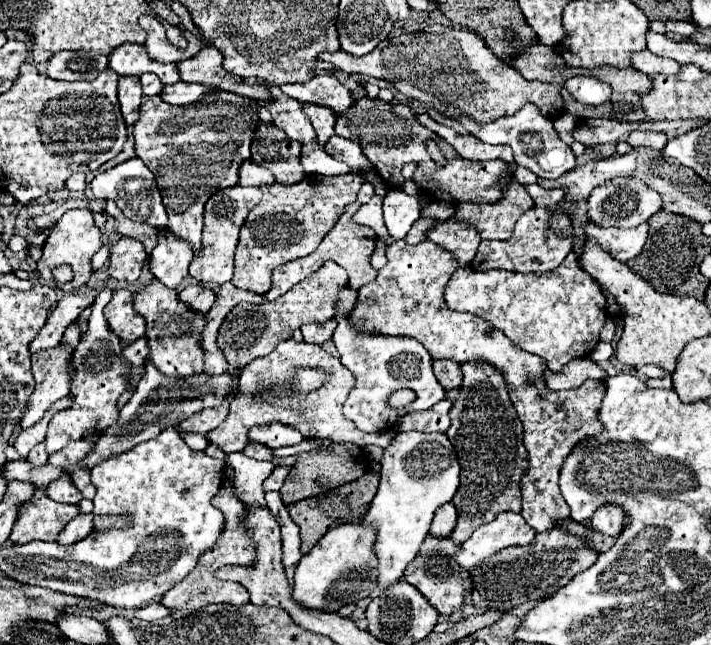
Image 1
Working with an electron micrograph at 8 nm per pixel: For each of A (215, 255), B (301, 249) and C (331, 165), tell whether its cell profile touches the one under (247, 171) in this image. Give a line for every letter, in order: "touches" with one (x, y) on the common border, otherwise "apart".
A: touches (248, 185)
B: touches (269, 186)
C: apart

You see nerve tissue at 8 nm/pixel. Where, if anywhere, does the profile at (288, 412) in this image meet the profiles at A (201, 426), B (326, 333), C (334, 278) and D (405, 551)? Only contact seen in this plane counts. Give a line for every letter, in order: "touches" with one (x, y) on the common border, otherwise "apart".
A: touches (224, 420)
B: touches (311, 343)
C: touches (267, 354)
D: touches (391, 441)

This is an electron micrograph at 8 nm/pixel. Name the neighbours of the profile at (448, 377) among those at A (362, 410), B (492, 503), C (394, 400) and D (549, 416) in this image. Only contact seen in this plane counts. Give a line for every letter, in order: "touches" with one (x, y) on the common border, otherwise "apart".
A: touches (436, 378)
B: touches (462, 375)
C: apart
D: touches (448, 359)

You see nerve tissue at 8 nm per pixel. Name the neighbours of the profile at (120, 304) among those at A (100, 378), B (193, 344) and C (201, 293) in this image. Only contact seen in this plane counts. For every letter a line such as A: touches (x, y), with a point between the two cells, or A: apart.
A: touches (111, 328)
B: touches (140, 313)
C: apart

